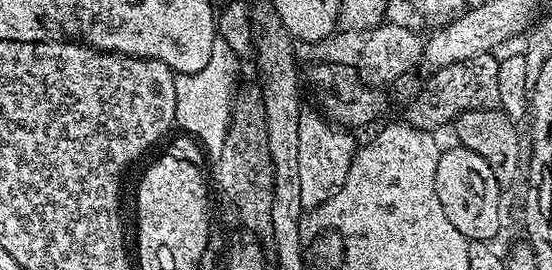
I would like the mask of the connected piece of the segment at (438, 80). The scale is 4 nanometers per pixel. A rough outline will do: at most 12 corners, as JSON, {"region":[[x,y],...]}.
{"region":[[493,52],[425,78],[405,124],[438,131],[497,109]]}

